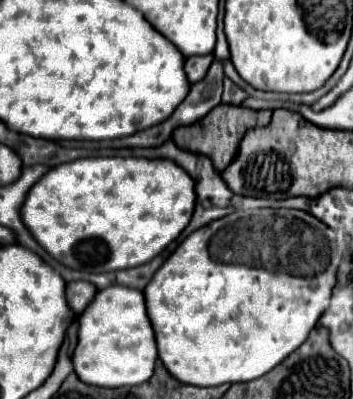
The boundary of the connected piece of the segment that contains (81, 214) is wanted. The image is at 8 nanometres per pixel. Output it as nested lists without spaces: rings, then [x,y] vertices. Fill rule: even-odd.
[[[86,157],[50,169],[30,189],[22,207],[22,221],[56,261],[88,273],[108,273],[144,265],[162,253],[190,223],[194,203],[192,177],[170,159]]]

